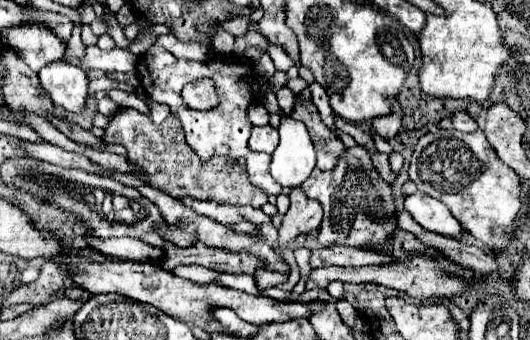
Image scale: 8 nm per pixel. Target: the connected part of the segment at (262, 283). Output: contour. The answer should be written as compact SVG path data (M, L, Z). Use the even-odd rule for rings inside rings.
M258 269L254 274L255 282L257 282L257 290L267 290L275 287L278 284L285 283L288 276L279 274L277 272L269 272L265 269Z

